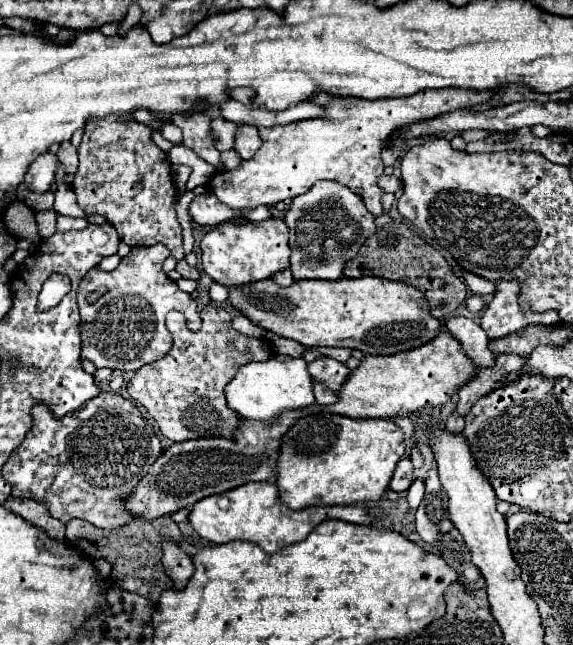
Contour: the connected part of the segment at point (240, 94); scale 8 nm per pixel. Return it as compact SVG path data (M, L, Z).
M242 87L242 88L236 88L234 90L230 90L229 94L234 100L237 100L239 102L242 102L248 105L248 104L251 104L252 98L254 97L255 92L251 88Z

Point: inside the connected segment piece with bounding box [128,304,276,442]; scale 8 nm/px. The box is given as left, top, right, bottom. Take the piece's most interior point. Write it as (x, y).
(183, 391)

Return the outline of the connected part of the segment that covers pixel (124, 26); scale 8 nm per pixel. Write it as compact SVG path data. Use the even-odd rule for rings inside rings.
M132 4L128 8L127 15L124 18L124 21L121 24L121 27L118 30L118 35L124 36L130 28L139 23L139 20L142 16L141 8L138 4Z

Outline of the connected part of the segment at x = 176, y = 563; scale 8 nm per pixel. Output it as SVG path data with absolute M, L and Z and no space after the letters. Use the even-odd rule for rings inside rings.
M168 542L164 544L164 556L162 556L162 564L166 574L174 580L174 588L182 590L186 586L186 580L194 574L194 566L192 566L192 558L186 556L178 544Z

